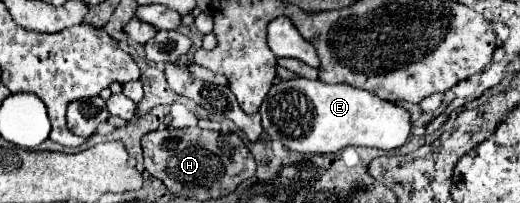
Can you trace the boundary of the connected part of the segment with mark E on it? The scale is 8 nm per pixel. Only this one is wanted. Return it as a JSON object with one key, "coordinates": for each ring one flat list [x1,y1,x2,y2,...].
{"coordinates":[[294,78,278,82,266,94,260,106,264,132,272,140,280,140,294,152,330,154,346,146,370,146,392,150,406,144,410,134,410,114,388,100,376,98,348,84,324,84,322,80]]}

